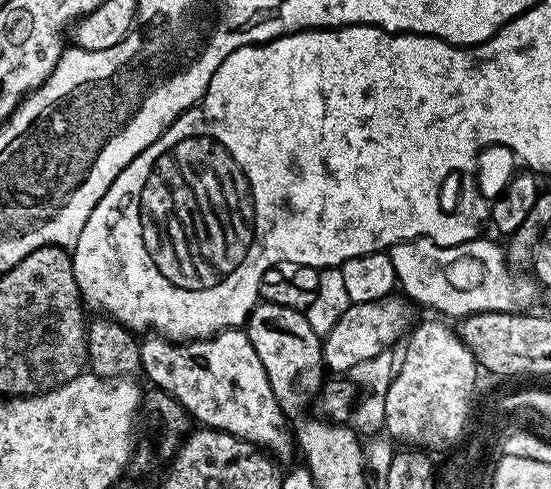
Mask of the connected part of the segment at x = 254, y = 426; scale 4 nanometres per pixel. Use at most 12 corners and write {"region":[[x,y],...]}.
{"region":[[247,331],[139,341],[147,383],[277,457],[290,421]]}

